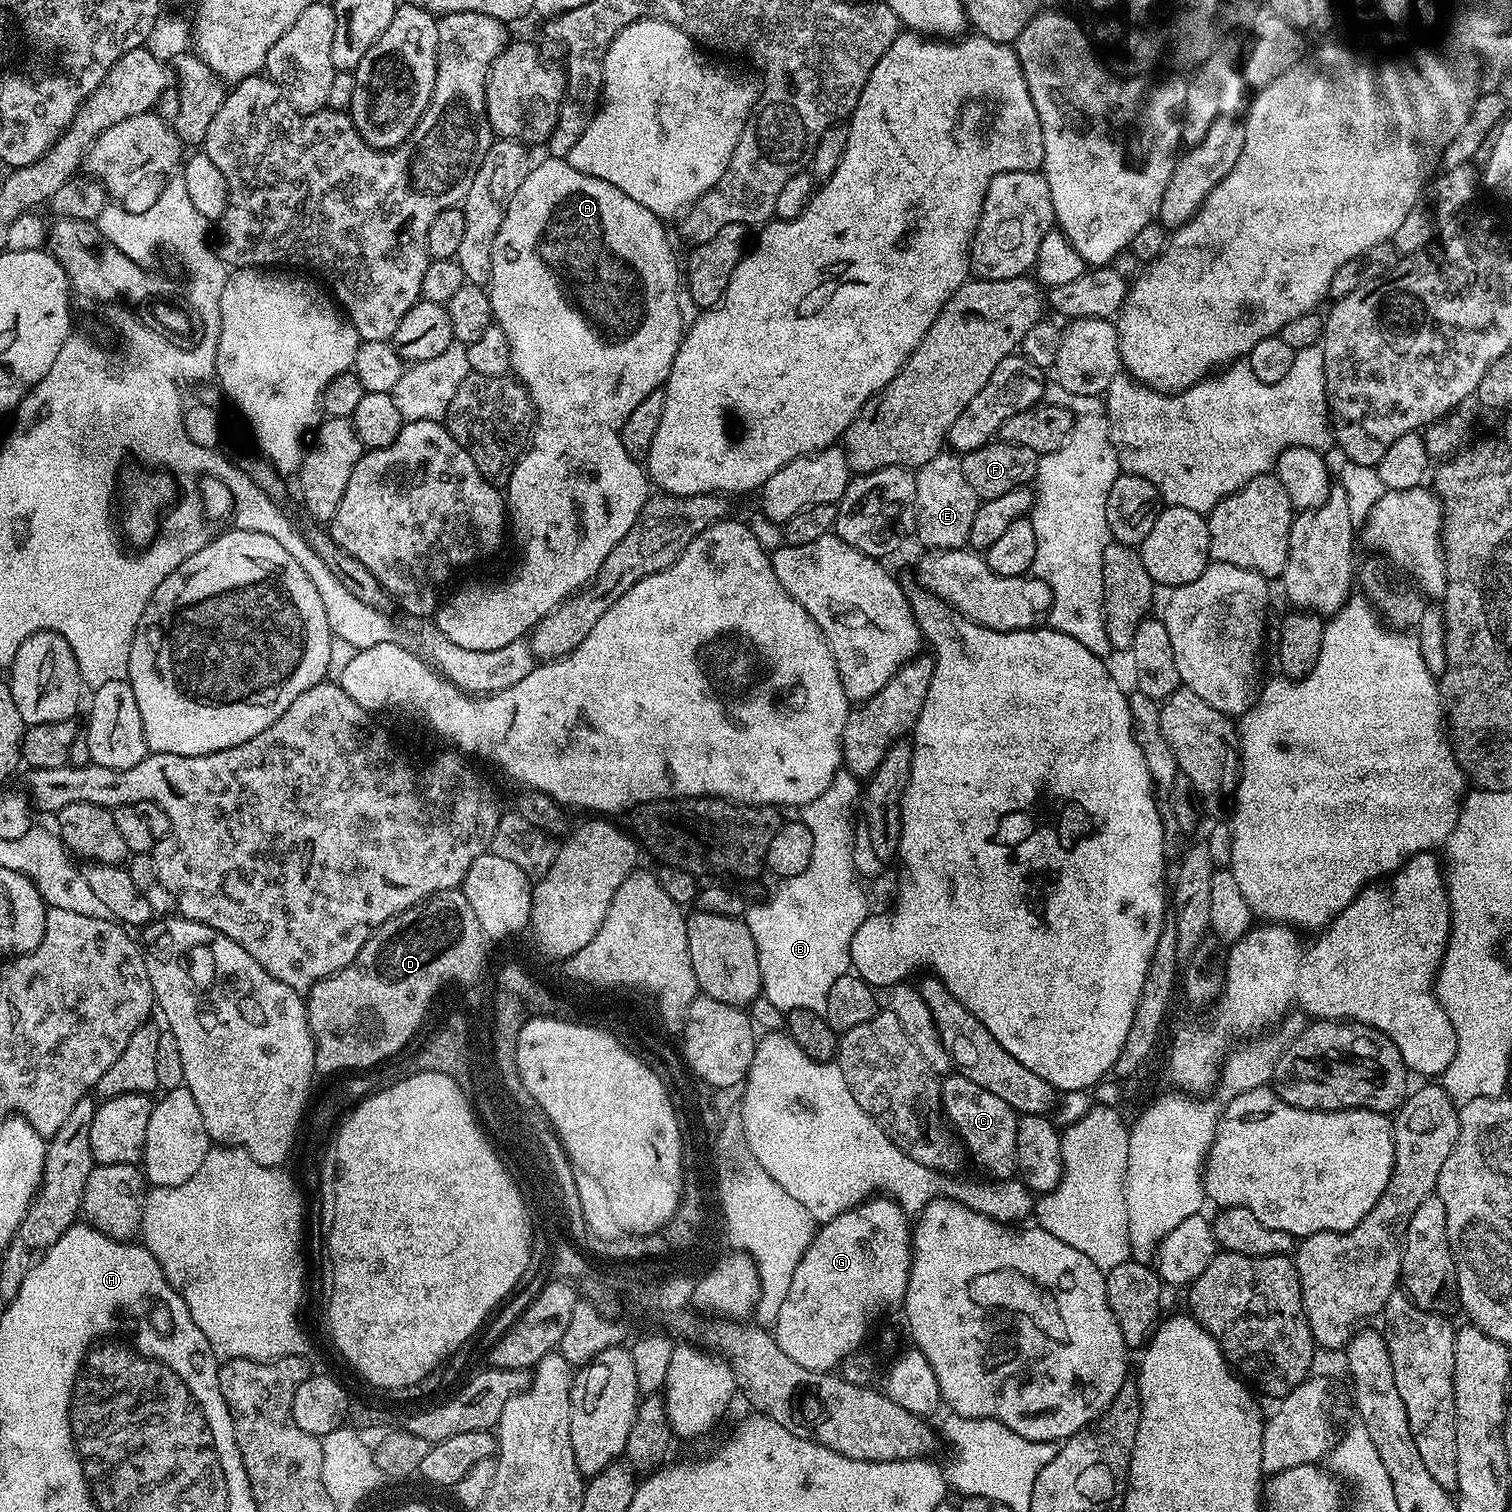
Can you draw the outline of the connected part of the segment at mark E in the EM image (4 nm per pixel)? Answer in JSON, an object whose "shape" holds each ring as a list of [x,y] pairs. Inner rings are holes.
{"shape":[[[941,450],[930,462],[915,469],[916,477],[916,530],[915,539],[920,539],[928,550],[960,550],[968,544],[970,526],[974,526],[974,514],[982,503],[976,491],[966,482],[966,474],[962,470],[962,459],[955,451]]]}

